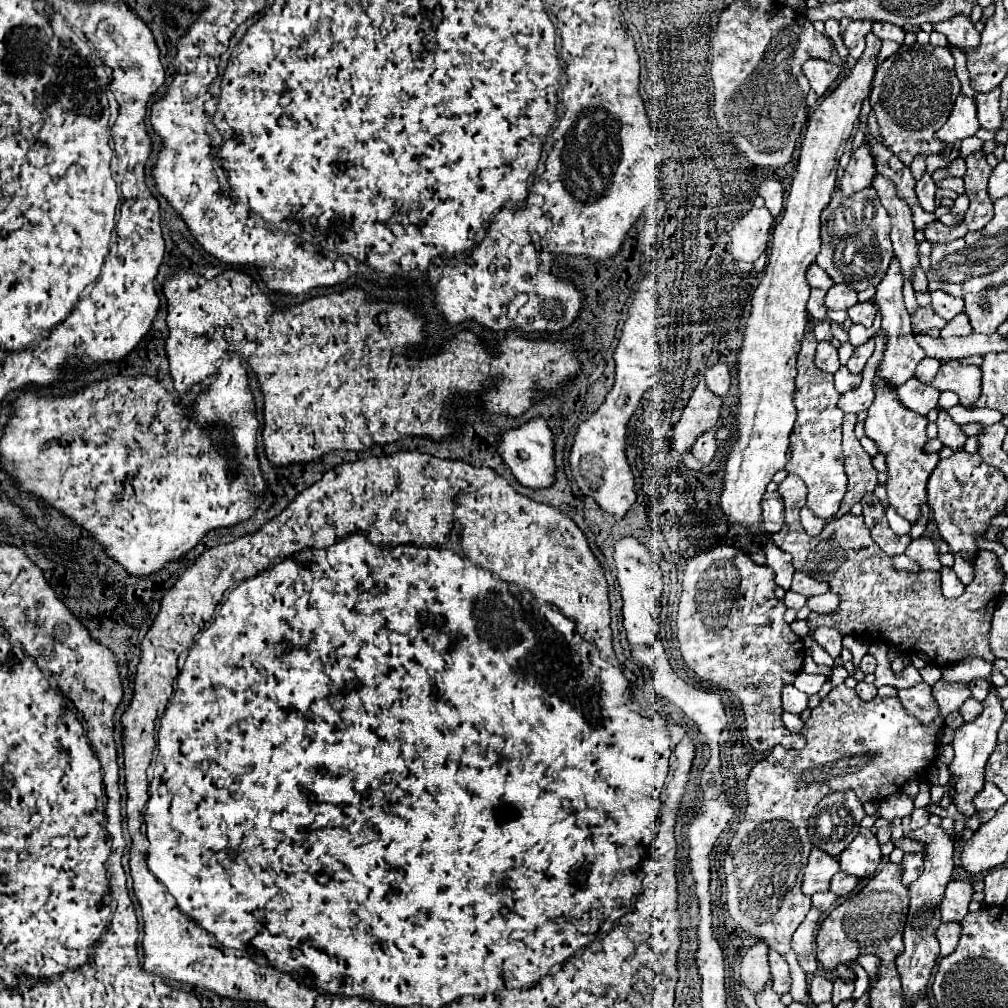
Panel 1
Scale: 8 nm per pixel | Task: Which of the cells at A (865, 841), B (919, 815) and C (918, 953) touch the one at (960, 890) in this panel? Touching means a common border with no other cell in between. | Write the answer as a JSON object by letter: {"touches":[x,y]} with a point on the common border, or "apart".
{"A":"apart","B":"apart","C":{"touches":[941,901]}}

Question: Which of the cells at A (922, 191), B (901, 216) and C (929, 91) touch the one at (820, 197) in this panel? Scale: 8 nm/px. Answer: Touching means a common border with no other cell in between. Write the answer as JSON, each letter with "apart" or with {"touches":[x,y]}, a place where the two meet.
{"A":"apart","B":"apart","C":{"touches":[871,81]}}

